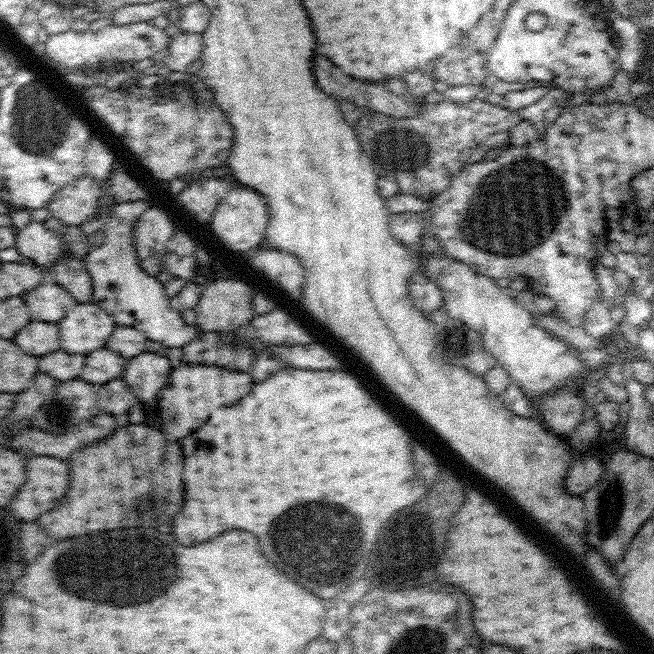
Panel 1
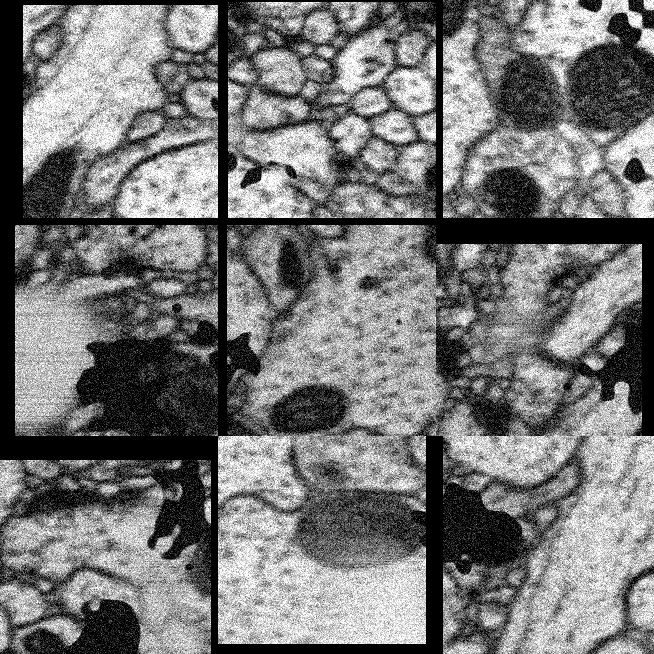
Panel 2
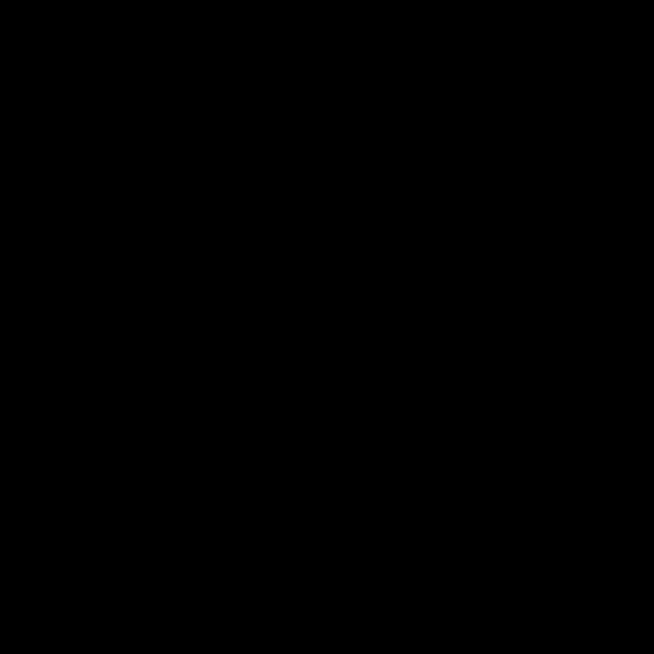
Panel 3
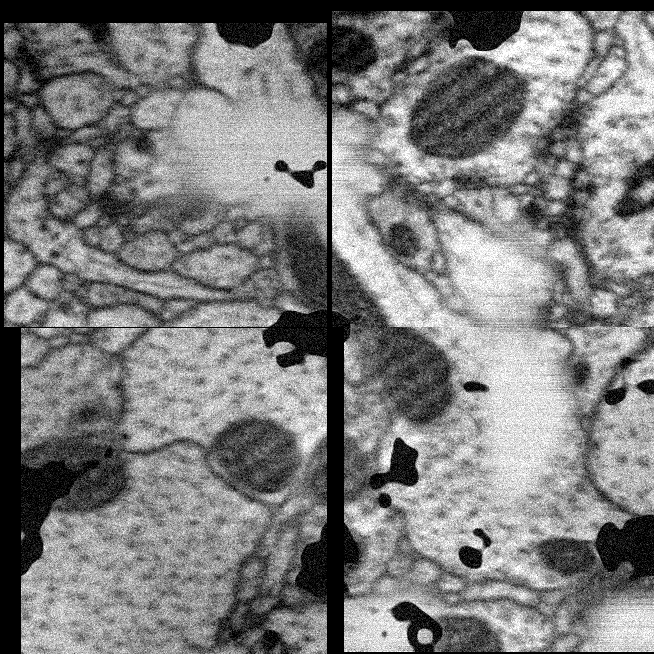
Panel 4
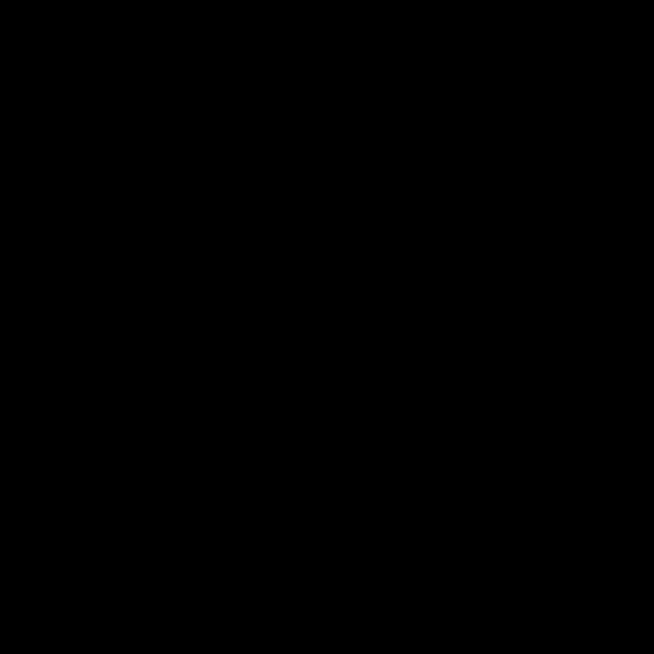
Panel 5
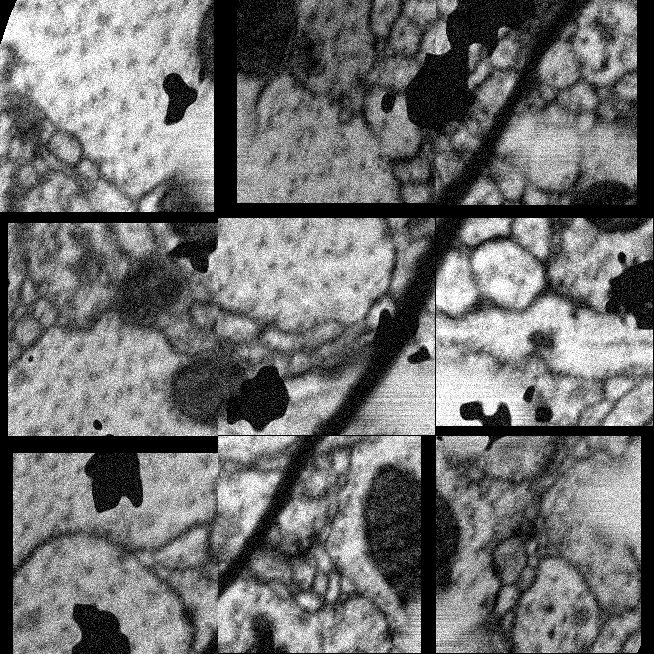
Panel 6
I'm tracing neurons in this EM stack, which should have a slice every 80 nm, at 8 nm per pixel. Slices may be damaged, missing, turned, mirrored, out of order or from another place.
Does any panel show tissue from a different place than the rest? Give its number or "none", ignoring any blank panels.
none

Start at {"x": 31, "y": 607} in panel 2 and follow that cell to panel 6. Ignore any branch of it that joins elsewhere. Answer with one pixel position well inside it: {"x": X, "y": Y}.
{"x": 532, "y": 227}

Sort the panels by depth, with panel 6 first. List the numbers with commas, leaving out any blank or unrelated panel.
6, 4, 1, 2

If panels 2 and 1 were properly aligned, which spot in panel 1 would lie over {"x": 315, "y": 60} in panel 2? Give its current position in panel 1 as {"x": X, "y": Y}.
{"x": 182, "y": 292}

